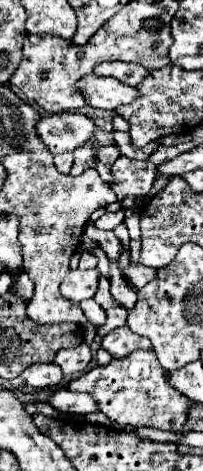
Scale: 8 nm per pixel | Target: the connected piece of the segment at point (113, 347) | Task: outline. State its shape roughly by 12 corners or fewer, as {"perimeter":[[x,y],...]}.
{"perimeter":[[130,328],[108,332],[102,348],[114,358],[140,348],[152,350],[144,336]]}

